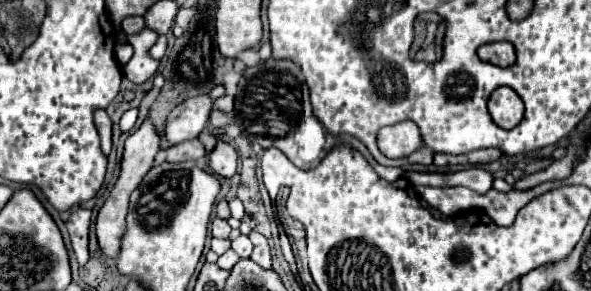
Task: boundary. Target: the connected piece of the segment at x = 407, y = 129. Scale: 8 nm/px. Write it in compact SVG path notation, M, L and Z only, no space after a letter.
M400 121L396 125L384 127L378 133L378 147L386 157L408 157L422 147L422 137L418 125L412 121Z

